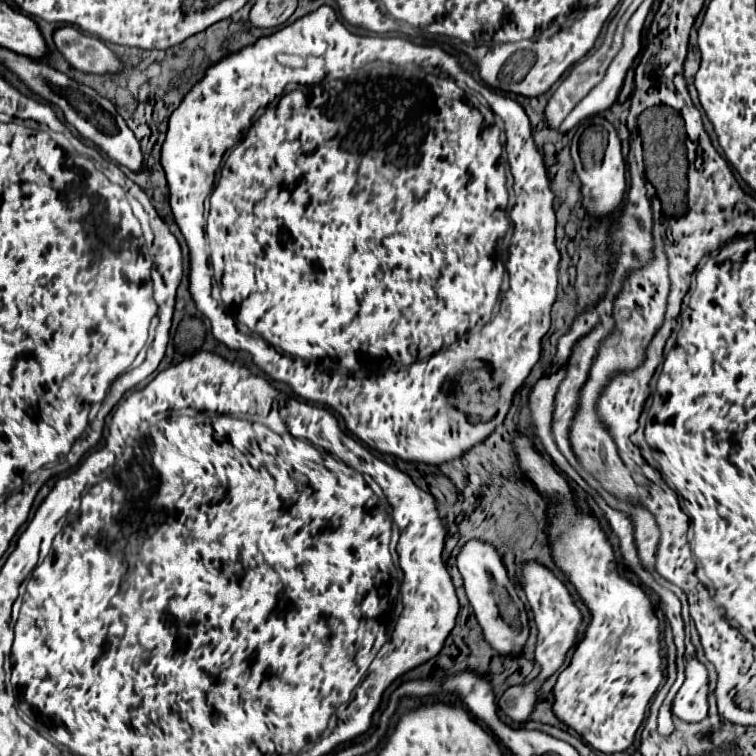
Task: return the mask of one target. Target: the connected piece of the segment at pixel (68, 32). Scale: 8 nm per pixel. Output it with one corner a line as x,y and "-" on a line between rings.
66,25
54,31
54,43
64,59
84,73
118,73
122,63
96,37
82,35
82,31

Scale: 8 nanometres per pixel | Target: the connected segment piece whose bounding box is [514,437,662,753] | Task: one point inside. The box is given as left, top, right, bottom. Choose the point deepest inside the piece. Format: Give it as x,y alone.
603,693

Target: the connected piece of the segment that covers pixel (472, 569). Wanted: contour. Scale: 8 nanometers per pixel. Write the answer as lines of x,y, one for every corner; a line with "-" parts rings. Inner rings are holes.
468,541
458,555
458,569
462,573
468,601
474,609
486,641
500,655
520,655
530,637
528,613
516,593
516,587
510,583
506,567
502,565
496,549
490,543

